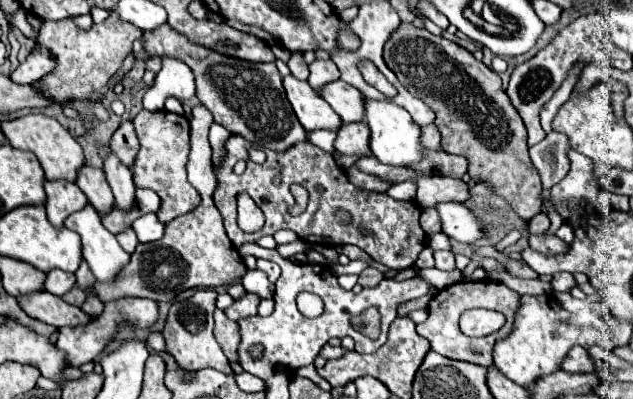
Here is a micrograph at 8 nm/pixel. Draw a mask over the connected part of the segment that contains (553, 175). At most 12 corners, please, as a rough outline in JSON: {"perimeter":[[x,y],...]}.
{"perimeter":[[548,133],[530,147],[542,179],[542,211],[550,217],[546,233],[555,234],[564,219],[552,207],[550,185],[568,169],[566,137]]}

